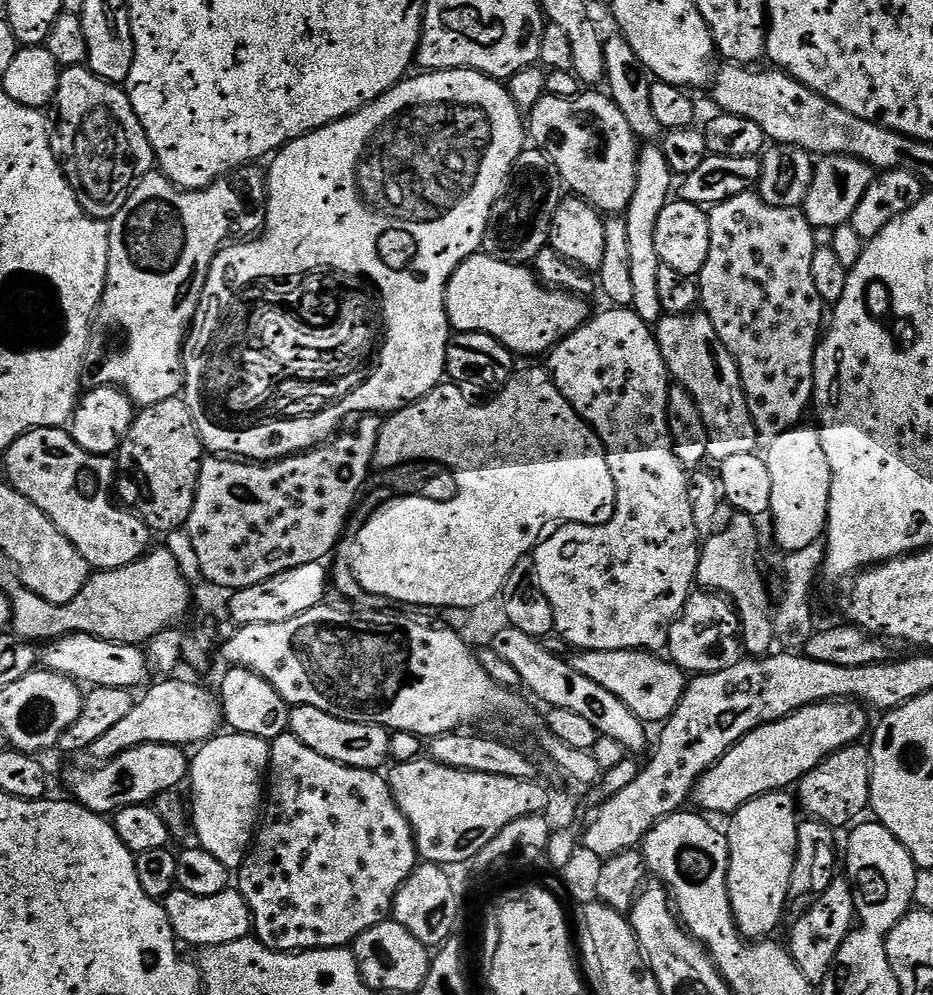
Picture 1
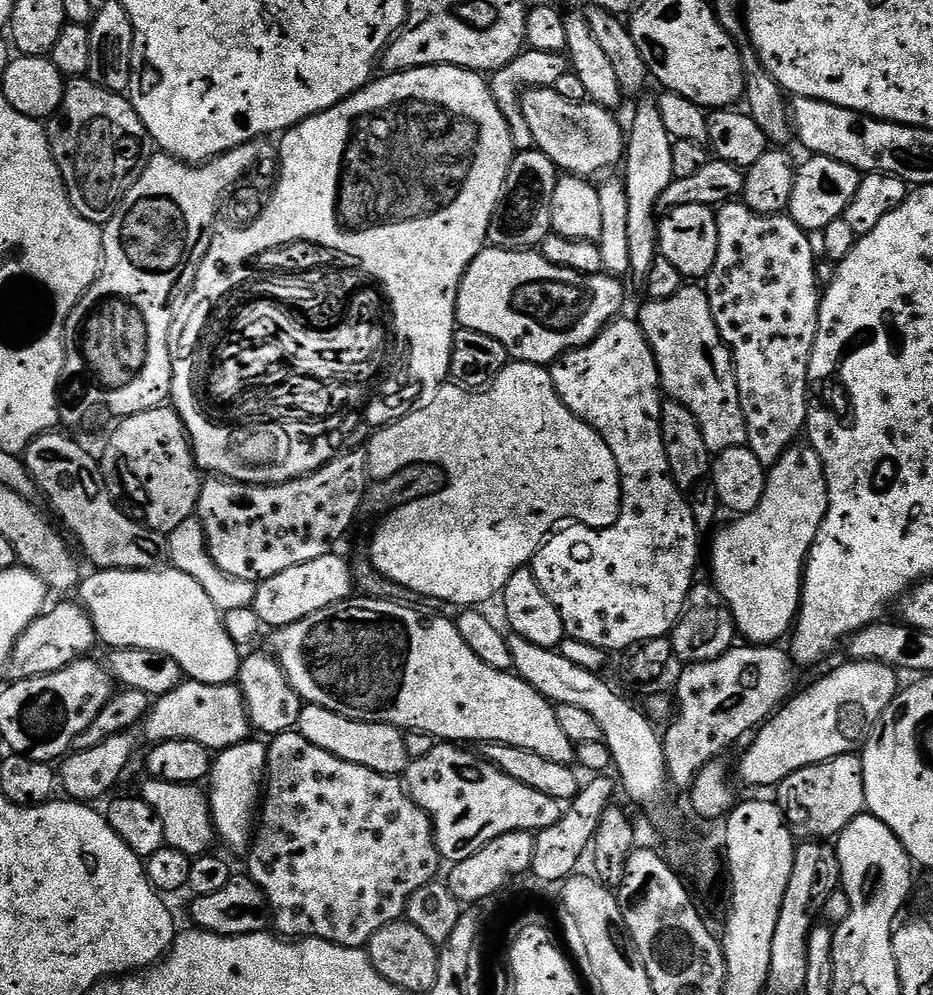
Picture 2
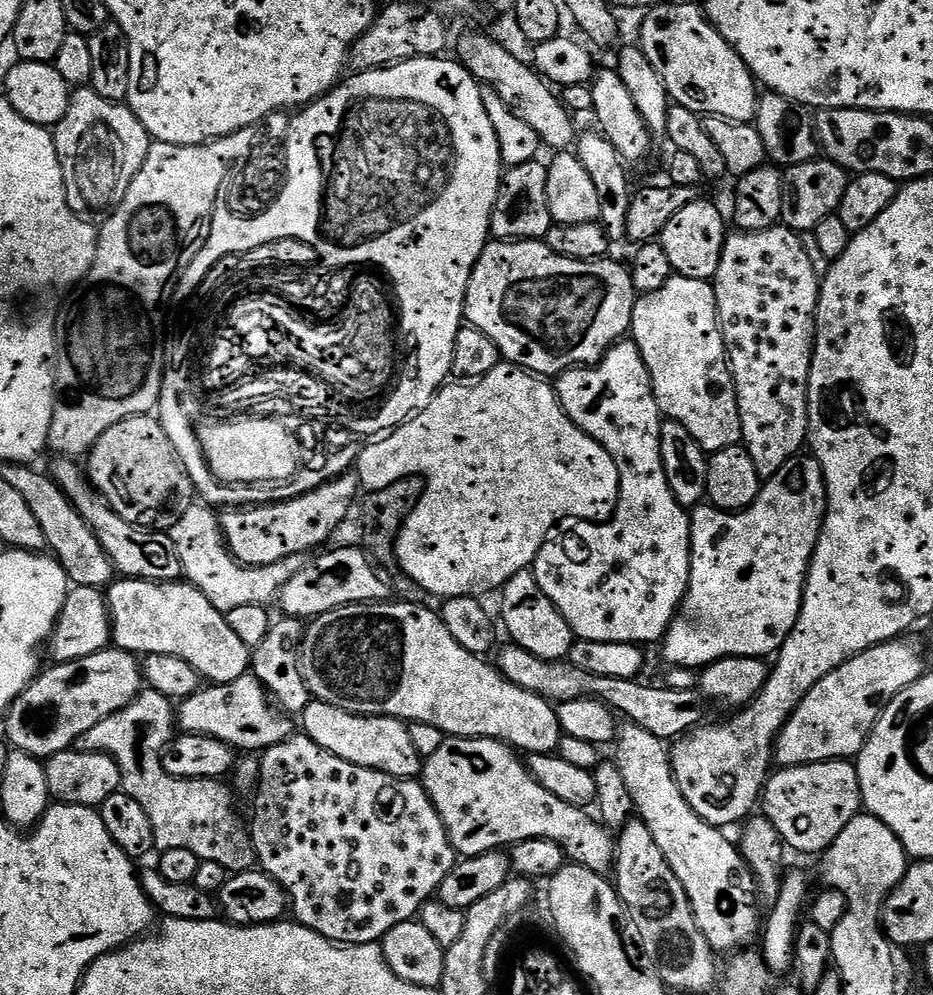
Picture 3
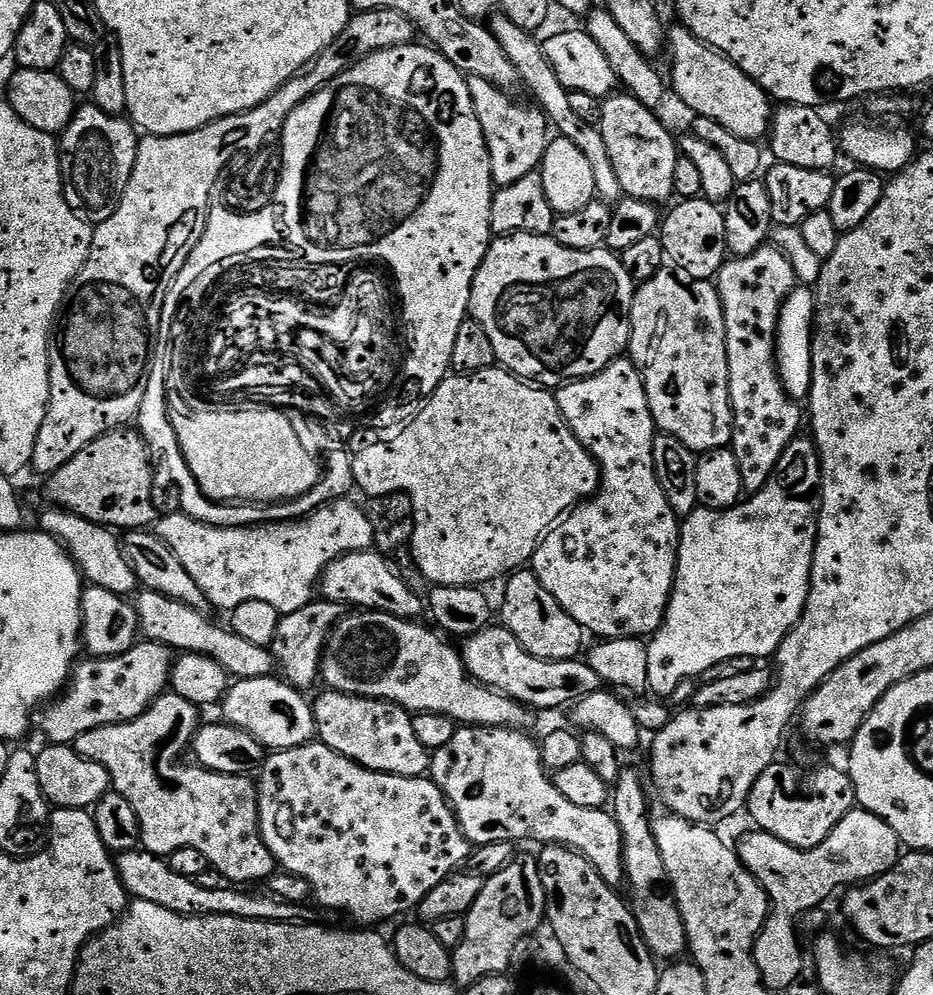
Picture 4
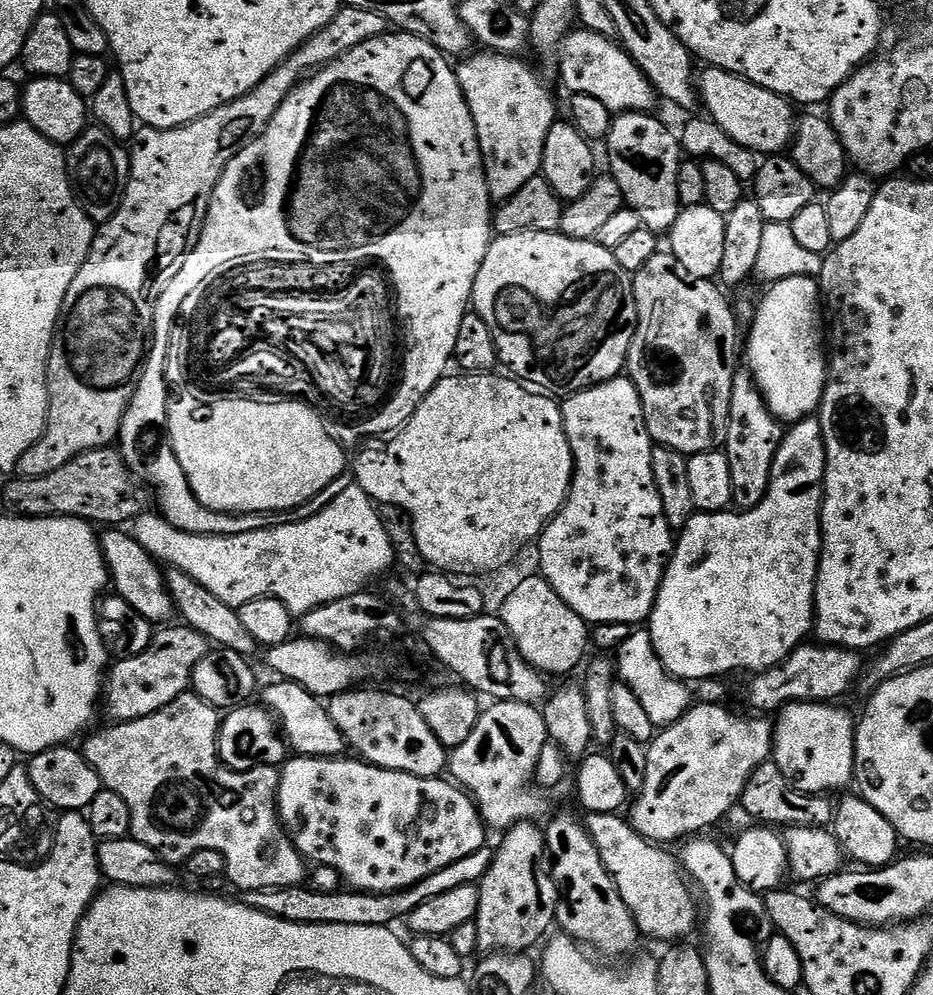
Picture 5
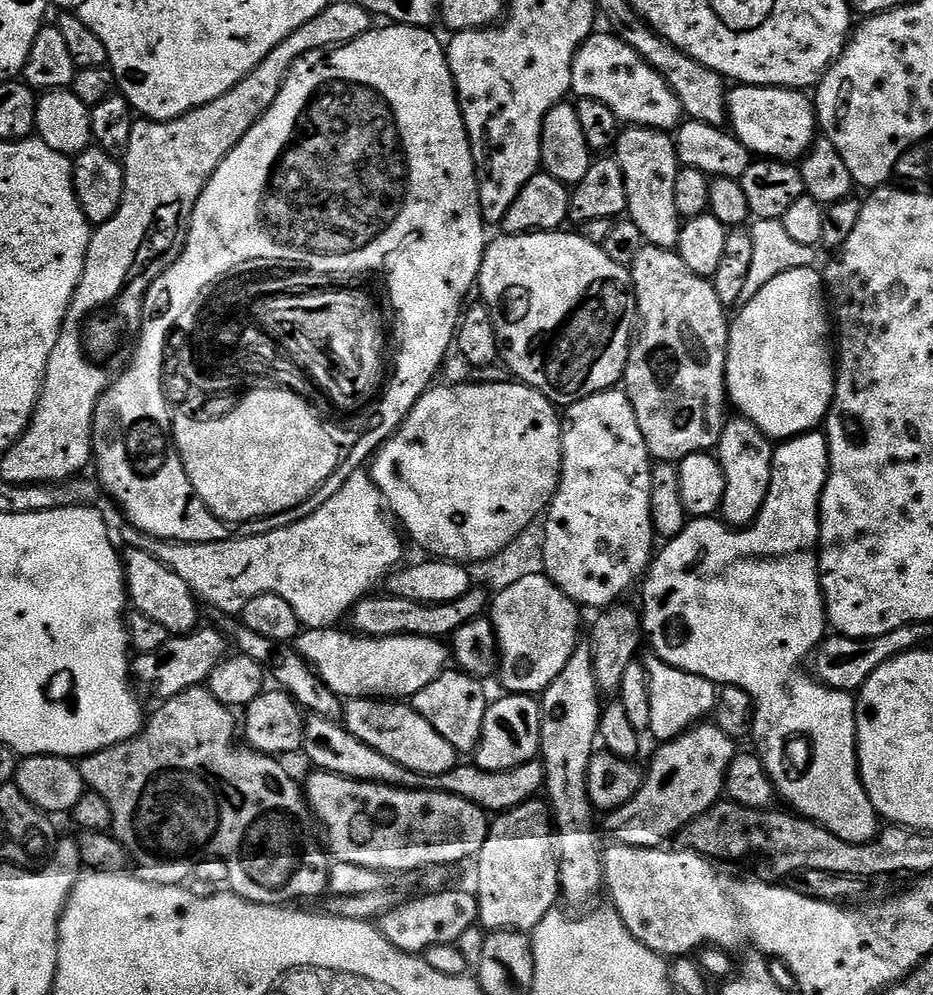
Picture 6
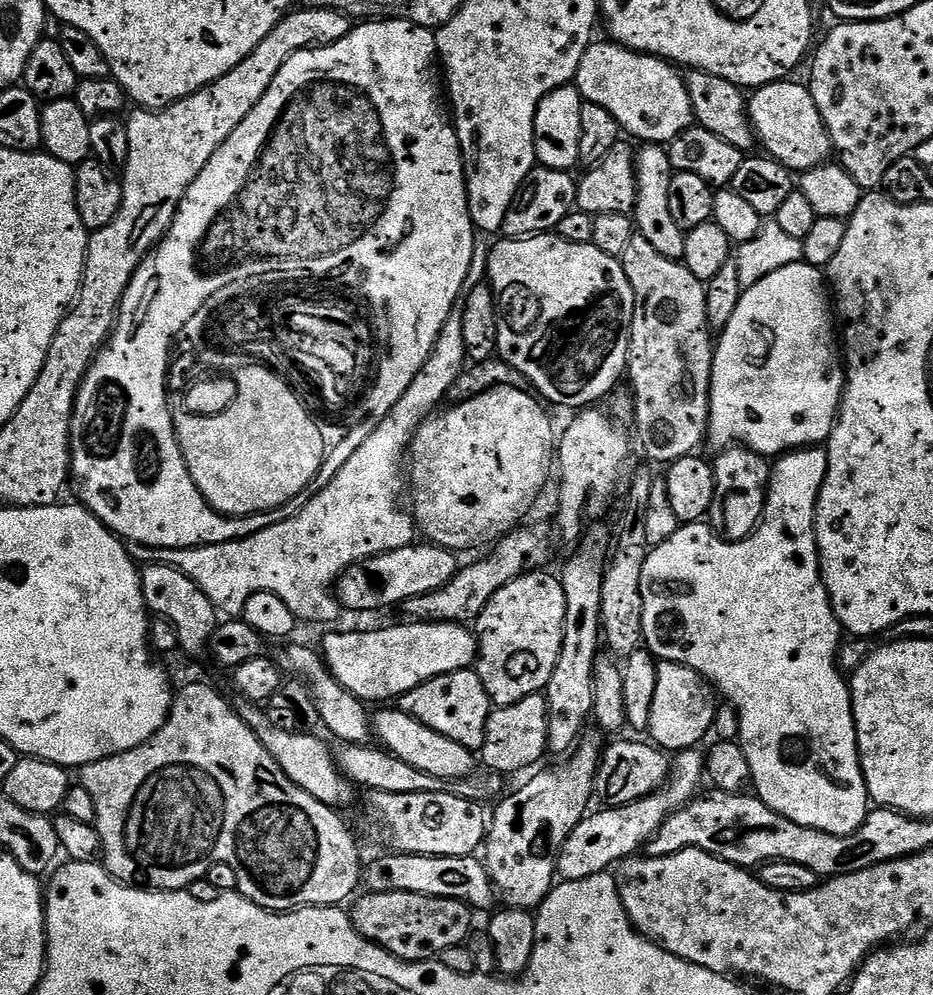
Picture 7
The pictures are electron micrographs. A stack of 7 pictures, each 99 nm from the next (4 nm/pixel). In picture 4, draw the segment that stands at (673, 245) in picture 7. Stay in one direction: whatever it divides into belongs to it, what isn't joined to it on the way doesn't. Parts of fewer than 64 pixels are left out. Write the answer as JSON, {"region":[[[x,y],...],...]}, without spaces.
{"region":[[[613,94],[603,101],[598,127],[614,162],[614,174],[619,176],[623,195],[664,206],[676,196],[674,166],[678,159],[678,140],[668,133],[667,126],[656,115],[632,96]]]}

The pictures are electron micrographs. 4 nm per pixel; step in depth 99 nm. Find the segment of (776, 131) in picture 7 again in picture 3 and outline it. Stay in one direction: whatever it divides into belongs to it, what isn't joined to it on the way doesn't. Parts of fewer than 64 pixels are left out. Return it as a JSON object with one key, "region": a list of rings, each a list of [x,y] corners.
{"region":[[[699,3],[659,4],[643,13],[638,46],[650,58],[650,66],[658,70],[669,97],[701,117],[721,116],[743,124],[755,121],[758,81],[709,22],[703,7]]]}

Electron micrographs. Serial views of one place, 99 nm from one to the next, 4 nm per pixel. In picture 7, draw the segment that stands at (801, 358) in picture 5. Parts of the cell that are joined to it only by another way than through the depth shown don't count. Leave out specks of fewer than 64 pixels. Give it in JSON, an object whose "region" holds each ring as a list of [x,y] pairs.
{"region":[[[803,262],[782,266],[781,269],[774,270],[772,274],[766,274],[757,285],[744,290],[742,298],[738,302],[738,310],[734,310],[730,322],[726,322],[726,326],[715,341],[712,353],[712,385],[708,391],[710,402],[708,403],[707,443],[709,445],[712,443],[716,450],[743,446],[754,450],[759,456],[769,458],[779,457],[781,454],[797,448],[823,445],[831,436],[832,427],[836,424],[836,417],[840,411],[840,400],[844,397],[845,383],[846,368],[842,363],[841,349],[838,347],[838,328],[834,323],[834,308],[830,303],[830,292],[826,287],[825,273],[821,269]]]}

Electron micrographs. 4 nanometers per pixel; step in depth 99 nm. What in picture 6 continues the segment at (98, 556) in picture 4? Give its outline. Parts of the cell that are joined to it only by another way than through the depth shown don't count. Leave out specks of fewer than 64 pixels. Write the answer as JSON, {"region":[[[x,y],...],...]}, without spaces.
{"region":[[[127,549],[122,559],[124,583],[128,585],[128,599],[135,611],[146,614],[146,618],[154,618],[154,622],[166,626],[172,636],[185,636],[187,632],[196,631],[201,623],[201,605],[196,593],[190,590],[190,586],[186,586],[186,582],[182,582],[182,578],[178,578],[178,574],[174,574],[174,570],[158,562],[158,558],[146,554],[146,550]]]}

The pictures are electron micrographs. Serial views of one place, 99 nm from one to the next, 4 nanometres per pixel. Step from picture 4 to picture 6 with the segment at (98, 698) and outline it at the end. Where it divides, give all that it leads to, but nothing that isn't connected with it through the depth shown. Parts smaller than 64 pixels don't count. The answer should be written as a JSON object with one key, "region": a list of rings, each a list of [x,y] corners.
{"region":[[[197,627],[185,636],[172,636],[160,647],[145,656],[137,655],[131,661],[132,675],[137,685],[145,684],[160,698],[177,696],[191,688],[201,687],[210,678],[210,674],[230,652],[230,640],[216,628]]]}

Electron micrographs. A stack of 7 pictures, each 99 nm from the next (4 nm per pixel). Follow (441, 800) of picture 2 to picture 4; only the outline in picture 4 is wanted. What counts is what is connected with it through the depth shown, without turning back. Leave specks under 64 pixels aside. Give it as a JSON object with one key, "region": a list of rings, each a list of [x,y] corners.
{"region":[[[460,726],[457,727],[454,738],[446,742],[446,746],[431,753],[430,778],[451,804],[469,845],[479,846],[507,840],[541,840],[539,843],[544,846],[558,844],[588,859],[606,883],[613,886],[623,885],[626,880],[624,842],[616,817],[604,808],[574,806],[574,802],[562,798],[553,777],[545,769],[541,745],[537,741],[535,744],[528,734],[527,731],[518,728]]]}

